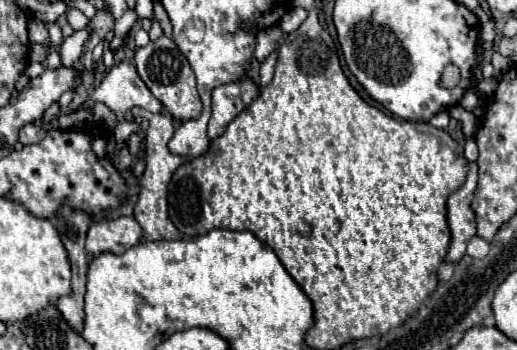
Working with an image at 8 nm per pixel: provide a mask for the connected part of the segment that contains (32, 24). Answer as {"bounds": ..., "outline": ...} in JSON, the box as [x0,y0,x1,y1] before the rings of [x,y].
{"bounds":[29,18,49,44],"outline":[[[39,18],[29,20],[29,40],[35,44],[49,44],[49,34]]]}

